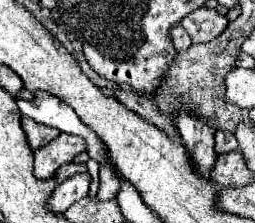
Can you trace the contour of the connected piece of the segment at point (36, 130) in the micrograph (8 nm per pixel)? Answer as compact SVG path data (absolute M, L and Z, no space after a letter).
M22 117L22 127L26 131L26 137L28 137L28 143L32 149L40 149L46 143L50 143L54 137L60 135L60 131L56 127L48 127L48 125L30 121L30 117Z

